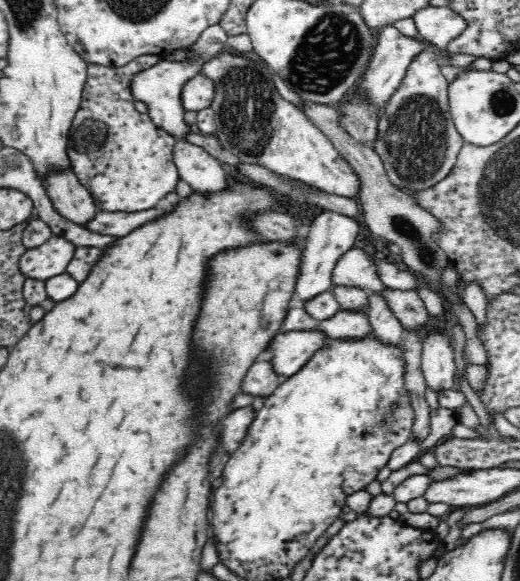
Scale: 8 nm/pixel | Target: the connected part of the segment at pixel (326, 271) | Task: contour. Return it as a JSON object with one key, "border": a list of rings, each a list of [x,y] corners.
{"border":[[[321,211],[317,214],[309,228],[307,238],[304,239],[299,272],[296,280],[296,292],[300,298],[309,300],[321,291],[329,291],[333,287],[333,270],[337,260],[353,249],[355,238],[359,234],[360,223],[355,217],[337,211]]]}

